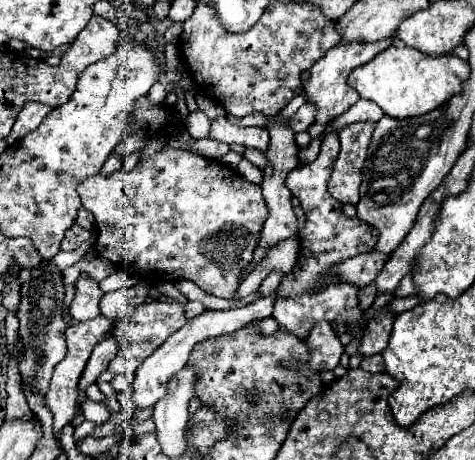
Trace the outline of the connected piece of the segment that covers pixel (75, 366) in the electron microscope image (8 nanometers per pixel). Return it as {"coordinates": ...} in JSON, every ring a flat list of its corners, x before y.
{"coordinates":[[96,317,92,321,82,321,82,323,74,323,72,327,66,329,66,343,68,343,68,353,64,357,64,361,60,361,54,369,54,375,52,375,52,381,50,381,50,391,48,395,44,397,48,409,52,411,54,415,54,435,60,439,62,435,62,429,66,425,70,425,74,421,74,417,78,417,82,411,80,411,80,405,78,405,78,381,82,377,82,371,90,359,90,353,92,353,92,347,104,339,104,335,110,331,110,323,112,321,106,321,106,317]]}

